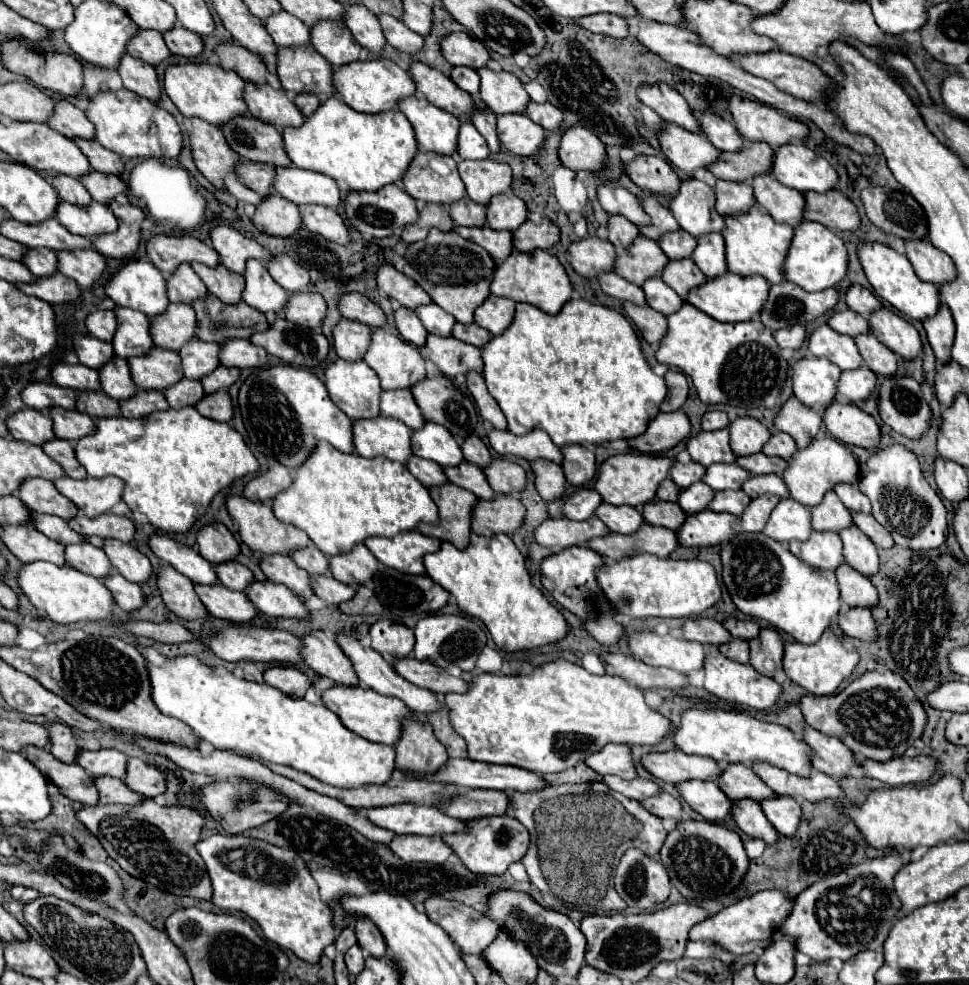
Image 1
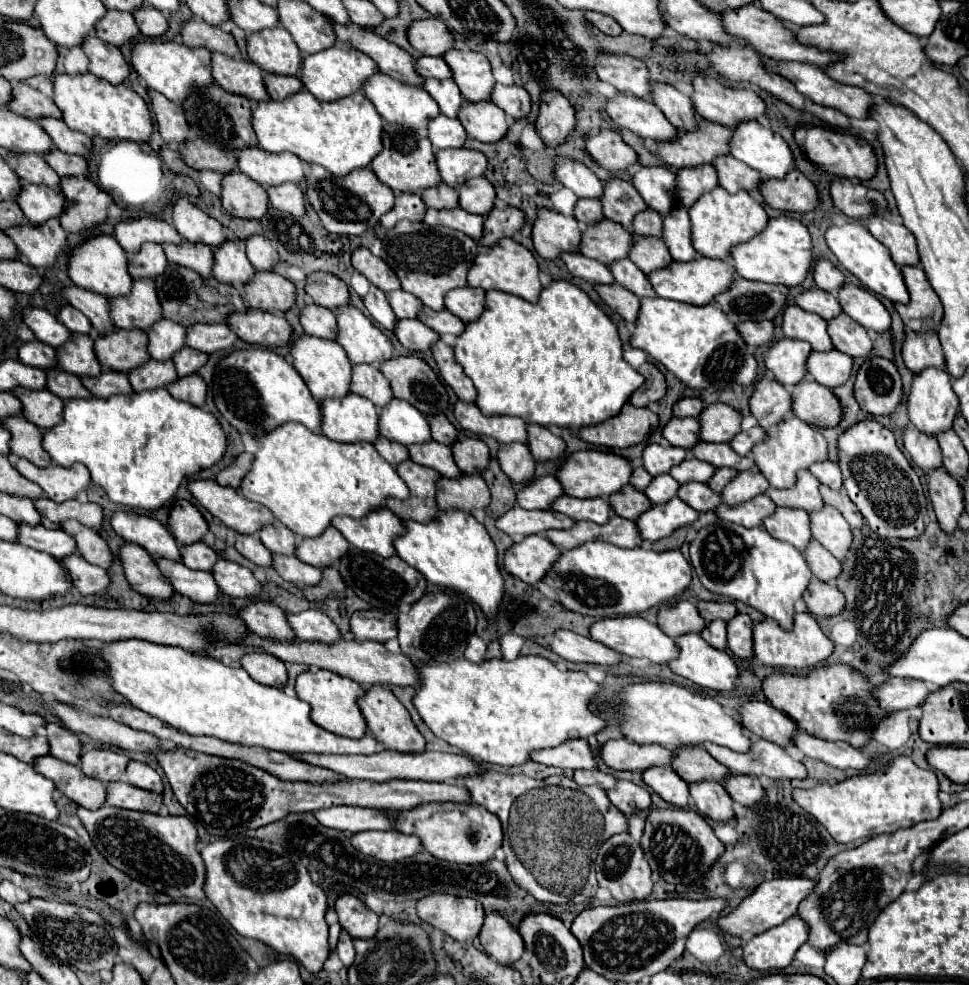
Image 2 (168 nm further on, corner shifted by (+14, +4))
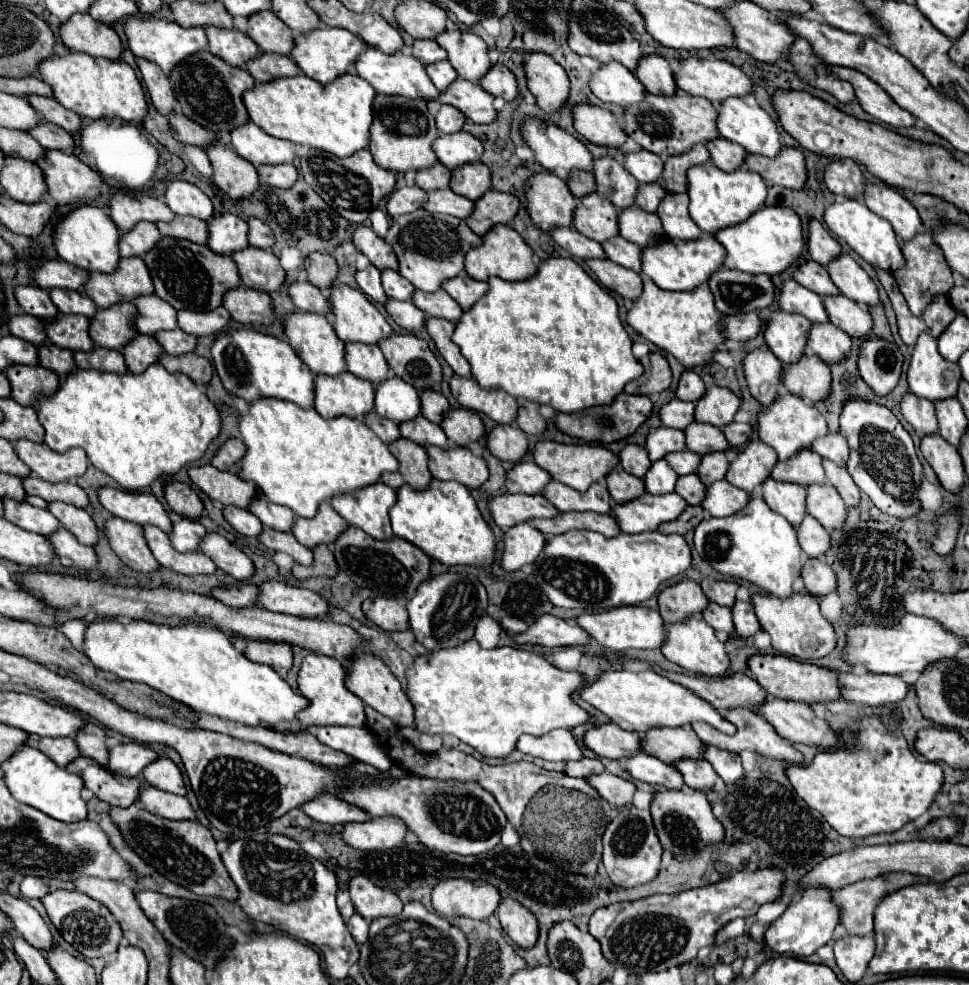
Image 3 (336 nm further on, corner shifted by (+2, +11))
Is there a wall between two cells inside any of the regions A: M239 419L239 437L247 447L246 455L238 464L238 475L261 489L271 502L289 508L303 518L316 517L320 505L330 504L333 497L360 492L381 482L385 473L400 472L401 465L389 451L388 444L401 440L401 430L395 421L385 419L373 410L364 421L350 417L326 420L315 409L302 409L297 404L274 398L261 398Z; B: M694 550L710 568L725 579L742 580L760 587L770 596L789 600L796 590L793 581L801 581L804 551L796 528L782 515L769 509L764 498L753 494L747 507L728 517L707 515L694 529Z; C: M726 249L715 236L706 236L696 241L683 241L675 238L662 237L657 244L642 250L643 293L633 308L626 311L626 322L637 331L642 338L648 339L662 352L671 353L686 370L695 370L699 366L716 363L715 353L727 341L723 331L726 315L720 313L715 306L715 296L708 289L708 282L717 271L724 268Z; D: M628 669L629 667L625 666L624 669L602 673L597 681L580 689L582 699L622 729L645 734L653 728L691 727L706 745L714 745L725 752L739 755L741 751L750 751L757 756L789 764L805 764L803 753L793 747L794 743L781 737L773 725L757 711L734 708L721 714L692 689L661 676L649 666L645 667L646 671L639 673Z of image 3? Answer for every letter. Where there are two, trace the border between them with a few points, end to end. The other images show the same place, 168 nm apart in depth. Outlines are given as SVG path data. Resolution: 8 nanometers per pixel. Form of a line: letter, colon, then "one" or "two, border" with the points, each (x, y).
A: two, border (364, 421), (375, 433), (387, 444)
B: one
C: two, border (643, 275), (646, 275), (661, 288), (667, 290), (691, 290), (699, 285), (707, 286)
D: two, border (724, 714), (736, 727), (732, 734), (726, 734), (702, 721), (690, 726)

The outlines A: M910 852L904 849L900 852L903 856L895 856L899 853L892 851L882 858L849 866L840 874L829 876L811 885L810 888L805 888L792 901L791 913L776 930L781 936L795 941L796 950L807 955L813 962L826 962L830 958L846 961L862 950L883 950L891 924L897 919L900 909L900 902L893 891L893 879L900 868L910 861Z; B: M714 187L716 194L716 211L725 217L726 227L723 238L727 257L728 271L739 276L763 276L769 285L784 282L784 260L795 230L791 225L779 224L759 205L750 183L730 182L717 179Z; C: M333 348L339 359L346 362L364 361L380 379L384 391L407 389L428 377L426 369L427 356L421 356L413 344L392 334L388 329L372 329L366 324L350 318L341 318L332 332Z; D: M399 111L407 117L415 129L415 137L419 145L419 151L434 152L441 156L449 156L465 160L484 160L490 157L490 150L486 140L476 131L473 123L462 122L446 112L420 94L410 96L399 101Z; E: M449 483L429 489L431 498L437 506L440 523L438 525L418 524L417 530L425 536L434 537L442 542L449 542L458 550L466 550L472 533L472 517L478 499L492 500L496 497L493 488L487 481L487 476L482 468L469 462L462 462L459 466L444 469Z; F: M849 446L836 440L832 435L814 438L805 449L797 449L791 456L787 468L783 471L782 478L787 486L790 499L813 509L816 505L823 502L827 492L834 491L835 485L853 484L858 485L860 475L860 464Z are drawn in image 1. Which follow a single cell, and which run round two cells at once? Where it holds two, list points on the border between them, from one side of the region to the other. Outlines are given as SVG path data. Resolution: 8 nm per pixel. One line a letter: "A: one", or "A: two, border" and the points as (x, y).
A: one
B: two, border (755, 205), (740, 214), (727, 215), (725, 217)
C: two, border (373, 329), (370, 344), (364, 353), (364, 360)
D: two, border (460, 123), (455, 144), (455, 154), (457, 157)
E: two, border (449, 483), (463, 487), (478, 498)
F: one

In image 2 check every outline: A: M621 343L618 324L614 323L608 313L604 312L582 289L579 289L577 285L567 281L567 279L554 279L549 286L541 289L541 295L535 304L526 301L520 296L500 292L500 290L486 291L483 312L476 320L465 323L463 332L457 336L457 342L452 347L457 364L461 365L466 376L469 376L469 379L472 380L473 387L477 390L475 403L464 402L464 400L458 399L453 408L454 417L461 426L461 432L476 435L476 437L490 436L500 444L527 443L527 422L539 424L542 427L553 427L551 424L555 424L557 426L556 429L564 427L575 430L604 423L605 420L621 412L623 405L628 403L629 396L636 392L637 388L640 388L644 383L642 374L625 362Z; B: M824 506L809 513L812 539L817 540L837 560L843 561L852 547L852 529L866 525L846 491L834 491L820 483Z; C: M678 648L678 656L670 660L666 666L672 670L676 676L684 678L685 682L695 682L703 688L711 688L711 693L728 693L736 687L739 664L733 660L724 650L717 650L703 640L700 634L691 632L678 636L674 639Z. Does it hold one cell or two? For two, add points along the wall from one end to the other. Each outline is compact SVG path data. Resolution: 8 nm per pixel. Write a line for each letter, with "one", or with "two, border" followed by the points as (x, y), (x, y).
A: two, border (473, 403), (487, 415), (516, 415), (526, 422)
B: two, border (824, 504), (832, 505), (851, 529)
C: one

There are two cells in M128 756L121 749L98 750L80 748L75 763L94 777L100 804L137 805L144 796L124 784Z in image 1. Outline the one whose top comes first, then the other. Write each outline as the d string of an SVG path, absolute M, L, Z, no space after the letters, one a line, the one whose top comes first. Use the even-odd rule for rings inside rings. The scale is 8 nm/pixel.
M110 747L98 750L80 748L75 763L87 771L91 777L113 776L125 779L128 756L121 749Z
M107 775L97 776L94 777L94 783L100 804L137 805L144 800L144 796L127 788L124 780L120 778Z

